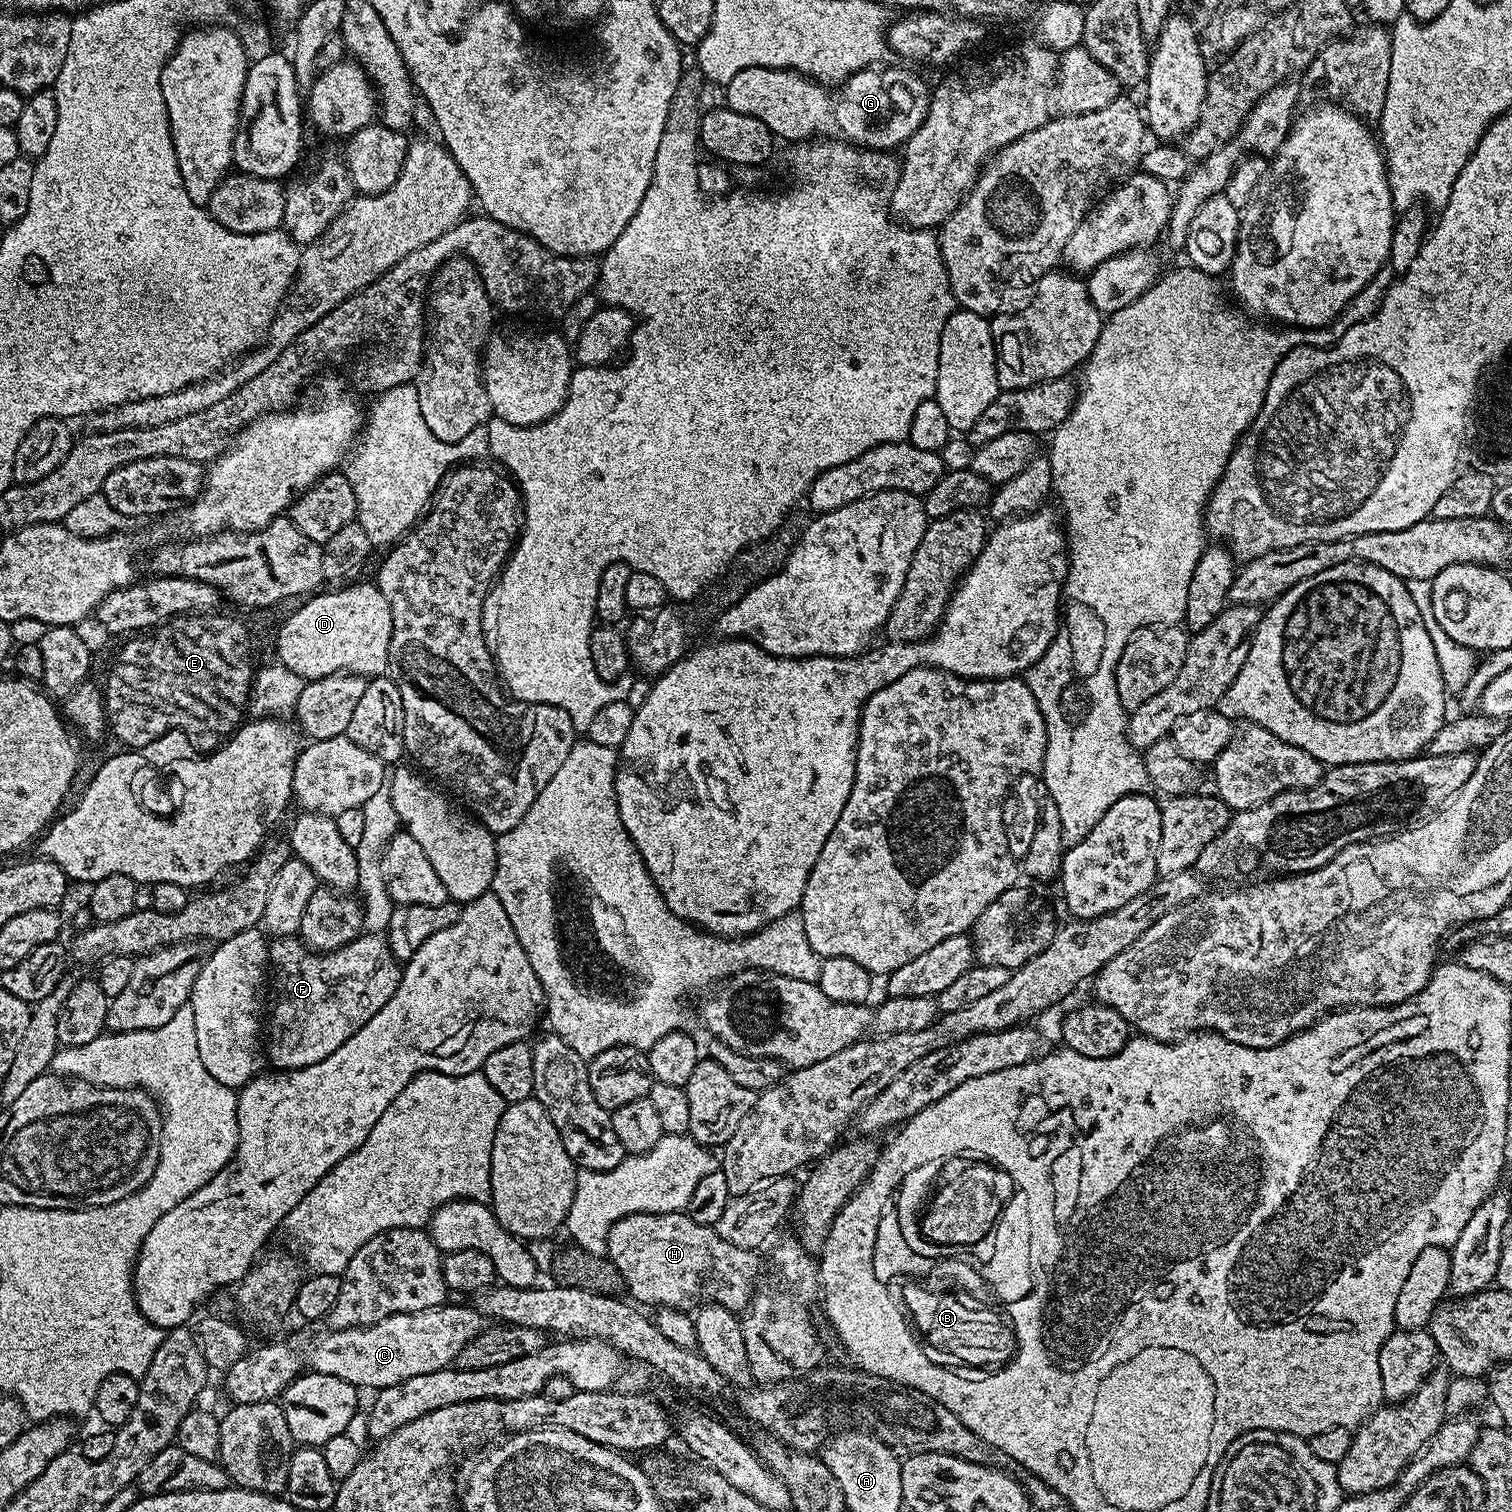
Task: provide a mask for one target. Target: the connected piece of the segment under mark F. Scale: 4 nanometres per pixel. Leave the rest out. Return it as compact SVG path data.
M360 934L355 940L349 942L333 952L317 954L299 938L282 936L273 939L268 944L268 962L270 976L276 979L276 1001L271 1001L272 1017L266 1020L266 1060L273 1069L291 1070L314 1066L314 1062L322 1062L322 1058L330 1058L338 1046L342 1046L390 998L394 998L394 990L400 985L401 965L392 957L392 951L387 939L380 934Z

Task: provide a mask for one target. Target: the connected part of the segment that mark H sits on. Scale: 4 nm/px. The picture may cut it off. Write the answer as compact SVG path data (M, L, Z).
M677 1210L674 1213L666 1214L634 1213L632 1215L627 1215L620 1219L620 1221L617 1221L612 1226L611 1230L609 1230L607 1248L608 1251L606 1254L615 1268L619 1270L620 1277L625 1284L626 1290L628 1288L629 1292L634 1296L632 1298L641 1305L650 1304L652 1308L674 1308L680 1311L690 1312L698 1308L700 1304L707 1302L726 1306L727 1309L737 1314L743 1313L751 1305L751 1299L754 1295L752 1280L757 1276L760 1270L759 1253L753 1249L734 1246L732 1242L726 1242L725 1239L722 1239L721 1236L717 1234L713 1225L694 1222L686 1212Z

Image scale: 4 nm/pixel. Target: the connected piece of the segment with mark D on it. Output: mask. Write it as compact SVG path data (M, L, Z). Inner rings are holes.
M357 582L348 585L347 588L324 590L319 594L309 595L275 635L275 659L290 670L294 670L294 674L298 674L305 682L341 674L365 678L383 676L388 670L390 638L392 637L390 606L384 595L380 593L379 587L372 582Z

